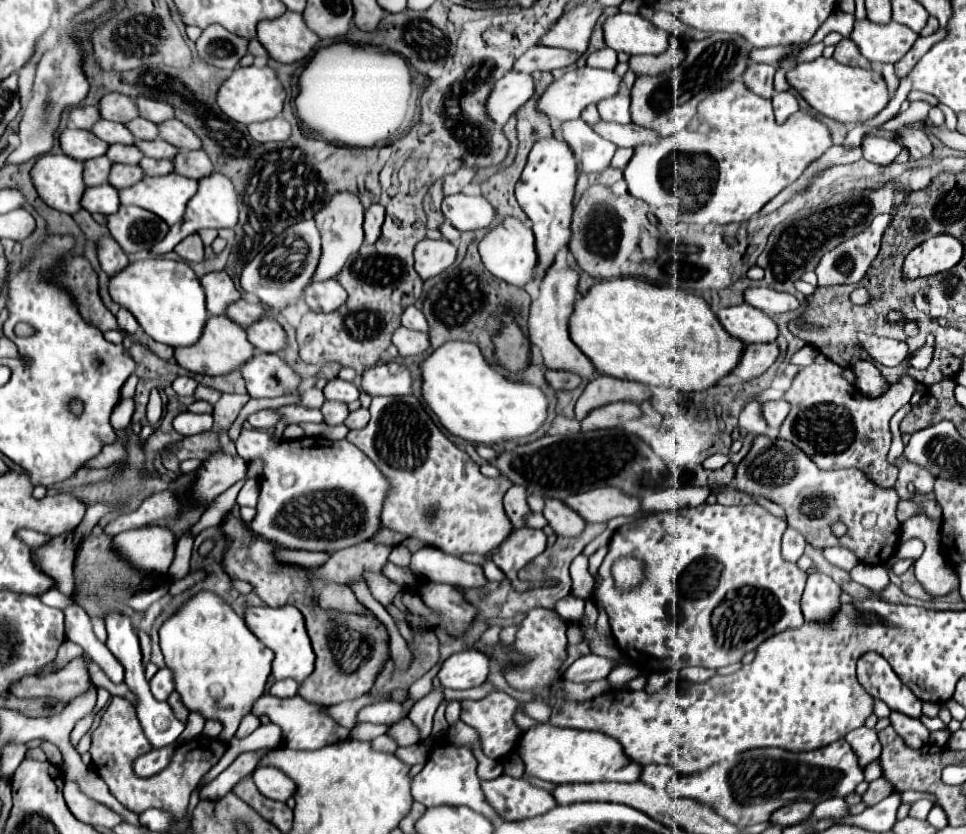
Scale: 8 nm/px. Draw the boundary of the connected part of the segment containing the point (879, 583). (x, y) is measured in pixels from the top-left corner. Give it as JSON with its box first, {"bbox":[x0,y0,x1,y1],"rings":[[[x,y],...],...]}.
{"bbox":[851,565,887,593],"rings":[[[855,565],[851,569],[853,581],[859,581],[865,587],[871,587],[875,593],[879,593],[881,587],[887,585],[887,571],[883,565]]]}

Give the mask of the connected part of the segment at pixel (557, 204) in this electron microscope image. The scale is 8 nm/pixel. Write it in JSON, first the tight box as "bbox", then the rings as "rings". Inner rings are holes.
{"bbox":[515,129,579,275],"rings":[[[553,129],[549,137],[543,137],[541,141],[533,145],[527,165],[521,173],[521,179],[517,181],[517,187],[515,187],[517,203],[529,217],[531,229],[535,233],[535,247],[539,253],[539,265],[537,265],[539,275],[543,275],[547,267],[555,261],[557,251],[569,243],[569,237],[571,237],[569,225],[571,225],[571,215],[573,215],[577,169],[579,169],[579,161],[573,149]]]}

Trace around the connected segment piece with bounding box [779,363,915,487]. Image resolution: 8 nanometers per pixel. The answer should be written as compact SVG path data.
M813 363L797 373L793 385L785 393L785 401L791 403L791 413L783 421L779 437L801 447L821 469L857 467L865 471L877 485L893 487L899 469L887 461L891 447L889 419L897 409L909 403L913 389L915 383L905 377L903 381L891 385L881 397L869 399L841 377L839 365Z

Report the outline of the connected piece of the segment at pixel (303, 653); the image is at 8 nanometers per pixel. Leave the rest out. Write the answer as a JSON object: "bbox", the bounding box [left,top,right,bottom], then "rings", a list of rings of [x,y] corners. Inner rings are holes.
{"bbox":[245,605,315,685],"rings":[[[291,605],[277,607],[277,609],[273,609],[273,607],[251,607],[245,611],[245,623],[257,635],[257,639],[261,643],[265,643],[275,653],[273,665],[271,665],[271,675],[275,681],[295,679],[301,685],[301,681],[305,681],[305,677],[309,677],[309,673],[313,673],[315,653],[311,649],[311,641],[309,641],[309,635],[305,631],[303,615],[299,609],[295,609]]]}

